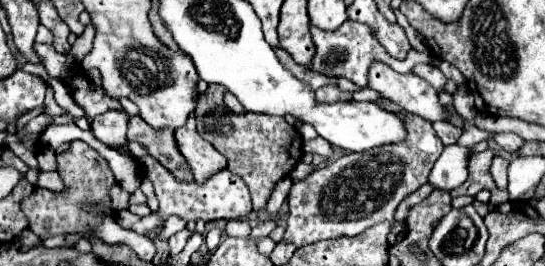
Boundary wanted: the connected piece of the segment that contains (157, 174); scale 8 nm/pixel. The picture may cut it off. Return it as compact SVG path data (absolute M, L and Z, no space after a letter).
M127 142L127 148L129 148L131 156L139 162L143 176L153 182L155 196L159 200L159 210L157 212L151 212L149 216L139 218L139 224L131 224L131 230L135 230L137 234L147 234L161 220L165 220L173 214L183 218L183 220L205 220L205 222L209 222L209 220L219 220L219 218L223 218L223 220L243 218L251 212L249 188L237 174L229 172L229 168L223 168L221 172L215 172L213 176L209 176L209 180L205 180L205 184L197 184L195 180L181 182L159 160L153 160L153 156L149 156L149 152L143 144Z

